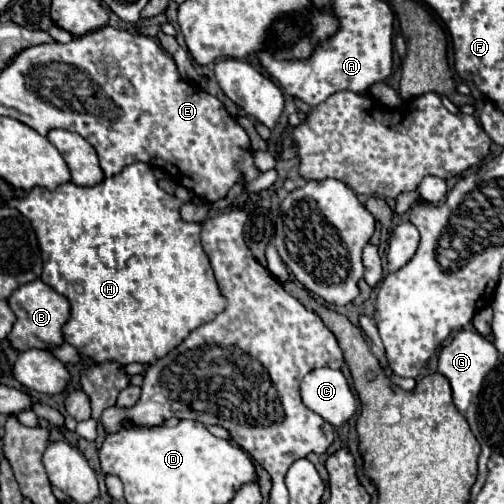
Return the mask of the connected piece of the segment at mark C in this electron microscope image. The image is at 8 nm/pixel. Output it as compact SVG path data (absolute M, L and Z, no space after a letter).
M315 368L301 382L301 398L307 408L317 412L333 426L347 422L355 410L357 400L341 370Z

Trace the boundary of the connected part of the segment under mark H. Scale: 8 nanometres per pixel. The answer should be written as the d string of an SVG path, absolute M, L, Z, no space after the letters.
M133 162L119 174L91 188L73 182L61 184L55 190L35 186L25 198L3 202L29 218L43 258L41 280L63 294L71 304L63 338L85 358L95 362L115 360L123 366L131 362L151 366L225 308L227 300L217 288L211 264L199 242L201 224L183 222L179 216L179 208L193 198L195 194L183 186L179 186L173 196L163 192L157 186L151 166Z

